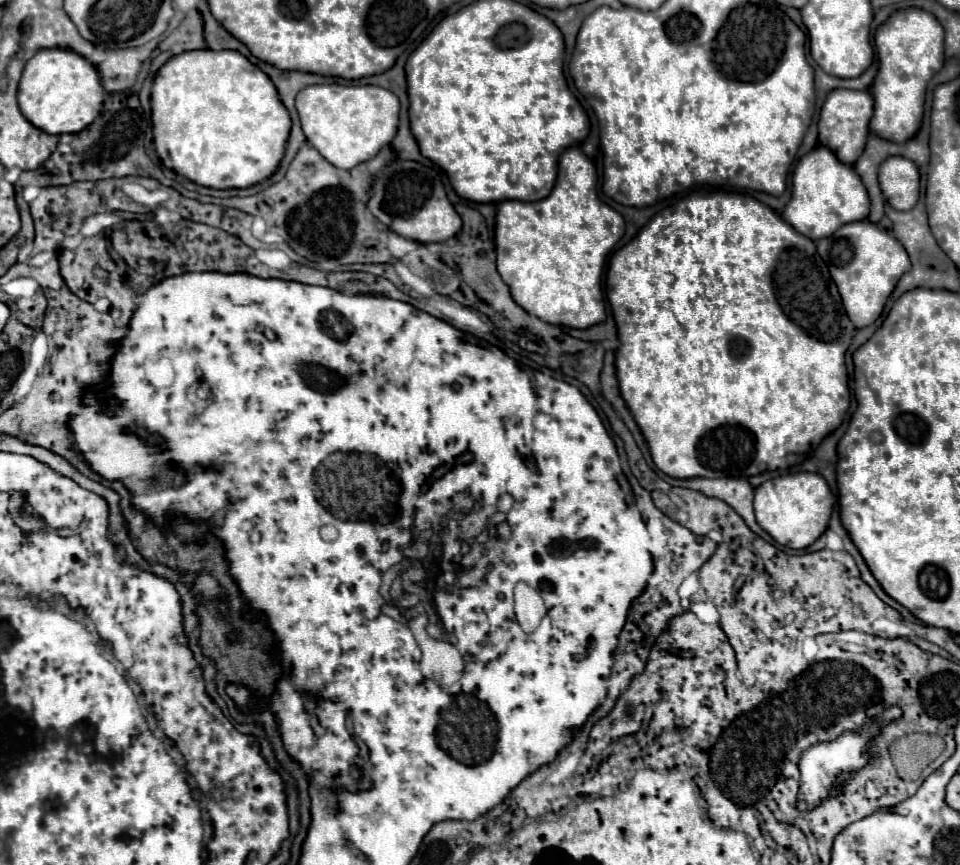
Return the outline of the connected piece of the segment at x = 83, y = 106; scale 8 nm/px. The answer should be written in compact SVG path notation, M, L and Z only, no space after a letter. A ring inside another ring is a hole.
M49 48L39 50L27 64L17 92L19 108L23 116L37 128L49 134L73 134L87 128L101 112L105 90L101 86L97 68L83 56Z

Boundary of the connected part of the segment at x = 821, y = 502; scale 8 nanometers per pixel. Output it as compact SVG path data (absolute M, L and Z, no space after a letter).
M795 472L763 482L755 490L757 524L779 544L801 550L813 544L825 530L833 510L833 496L817 472Z

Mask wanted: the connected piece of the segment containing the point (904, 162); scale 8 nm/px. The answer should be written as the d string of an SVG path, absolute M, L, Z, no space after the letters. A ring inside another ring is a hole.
M889 156L879 168L879 184L885 200L895 210L911 210L919 198L919 170L903 156Z

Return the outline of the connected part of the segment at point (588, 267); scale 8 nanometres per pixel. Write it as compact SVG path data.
M567 148L559 156L557 184L545 200L521 202L505 200L497 210L495 226L496 266L509 286L513 300L531 316L537 316L549 324L569 328L589 328L605 320L603 302L603 270L615 244L625 234L625 220L619 212L609 208L597 196L597 172L593 162L577 148Z

